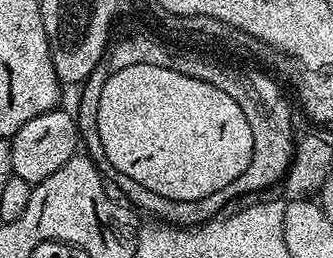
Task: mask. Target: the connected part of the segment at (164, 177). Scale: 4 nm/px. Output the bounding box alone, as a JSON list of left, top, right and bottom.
[96,65,254,201]

